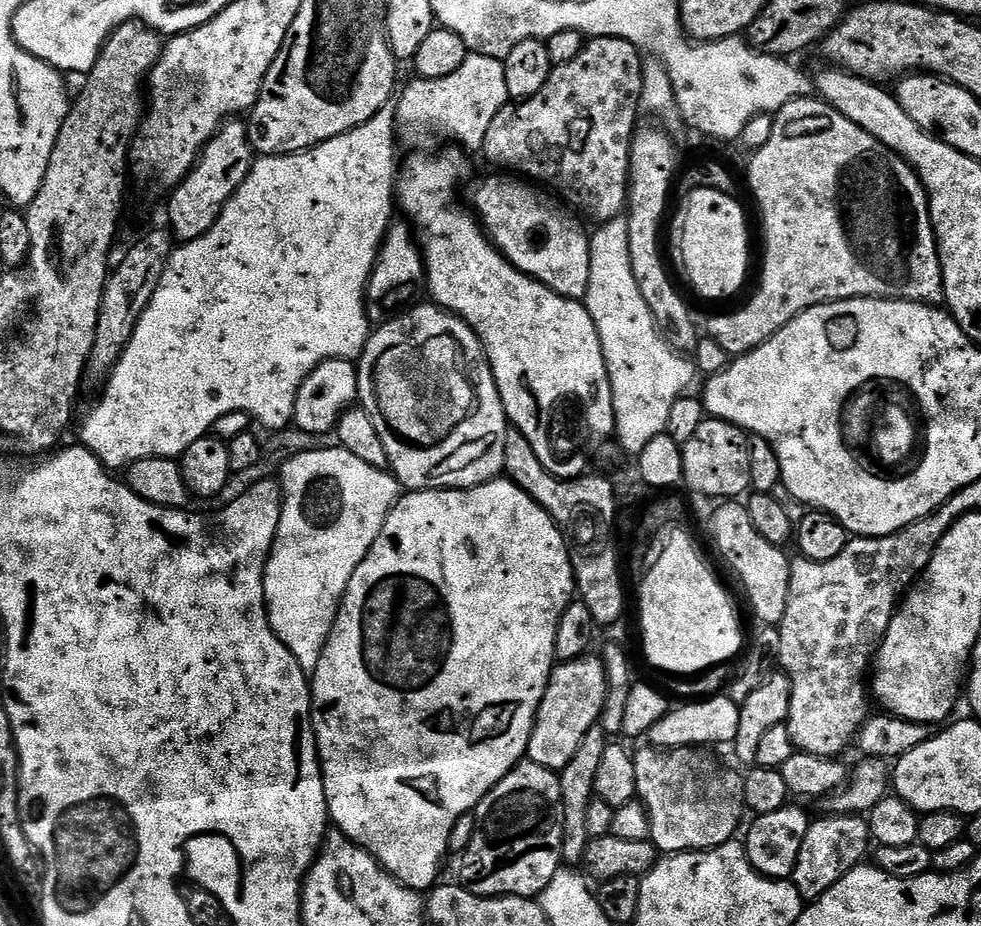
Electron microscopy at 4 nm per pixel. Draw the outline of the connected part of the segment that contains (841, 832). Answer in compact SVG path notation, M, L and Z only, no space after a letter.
M824 814L821 820L813 819L806 830L802 850L798 852L798 862L790 877L792 885L804 901L817 900L819 896L826 894L826 890L830 890L838 881L846 878L850 870L865 863L864 855L868 852L868 844L872 843L872 831L868 829L867 819L863 815Z

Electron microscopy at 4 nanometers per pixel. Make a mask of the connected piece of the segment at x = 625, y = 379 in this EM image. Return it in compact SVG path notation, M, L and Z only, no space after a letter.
M627 219L609 220L597 228L600 229L590 236L590 286L582 303L594 318L606 358L616 415L615 439L627 455L629 452L636 458L653 438L665 435L674 402L691 389L688 387L698 373L685 353L676 351L660 337L650 306L646 306L646 298L642 298L642 290L634 282Z

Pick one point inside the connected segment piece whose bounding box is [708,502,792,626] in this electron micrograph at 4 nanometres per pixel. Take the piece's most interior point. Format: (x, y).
(765, 570)

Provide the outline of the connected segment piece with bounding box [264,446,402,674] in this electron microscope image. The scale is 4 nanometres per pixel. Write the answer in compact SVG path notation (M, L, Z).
M329 446L310 450L306 454L298 454L298 458L290 458L285 464L279 465L278 472L280 472L278 483L282 489L282 514L278 522L276 537L272 543L272 553L268 555L268 565L264 568L264 603L268 605L268 621L274 634L283 642L286 650L290 650L290 654L294 654L298 666L302 666L304 672L311 674L314 670L318 670L318 658L322 658L322 650L330 638L330 630L336 621L340 604L344 601L346 586L350 586L350 578L354 578L354 570L358 570L358 566L362 566L362 558L366 558L370 546L374 546L374 538L378 538L390 510L402 495L402 489L391 471L369 466L367 462L362 462L362 458L354 458L354 454L350 454L350 450L339 446Z

